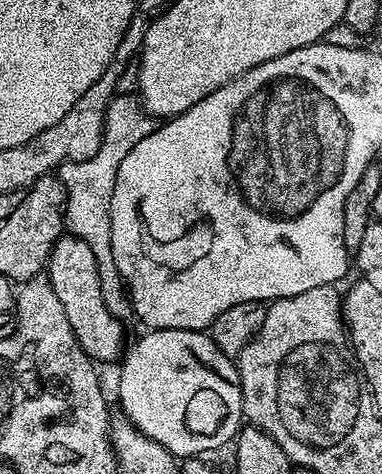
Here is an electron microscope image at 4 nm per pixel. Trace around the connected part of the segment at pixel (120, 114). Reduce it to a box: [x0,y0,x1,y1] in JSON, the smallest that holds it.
[58,92,157,319]

